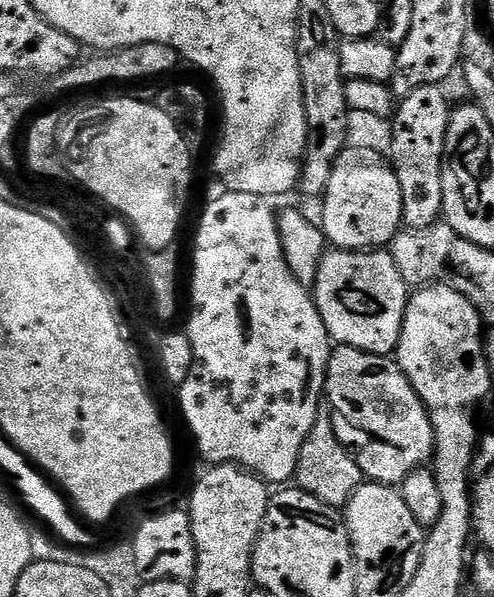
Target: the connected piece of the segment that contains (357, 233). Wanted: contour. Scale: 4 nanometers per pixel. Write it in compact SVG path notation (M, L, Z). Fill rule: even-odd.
M347 145L342 155L334 161L332 180L328 180L328 188L321 195L322 218L320 225L326 233L327 243L339 250L361 250L369 252L386 248L393 243L394 237L403 229L402 193L400 180L396 180L396 172L385 157L382 158L370 146Z

